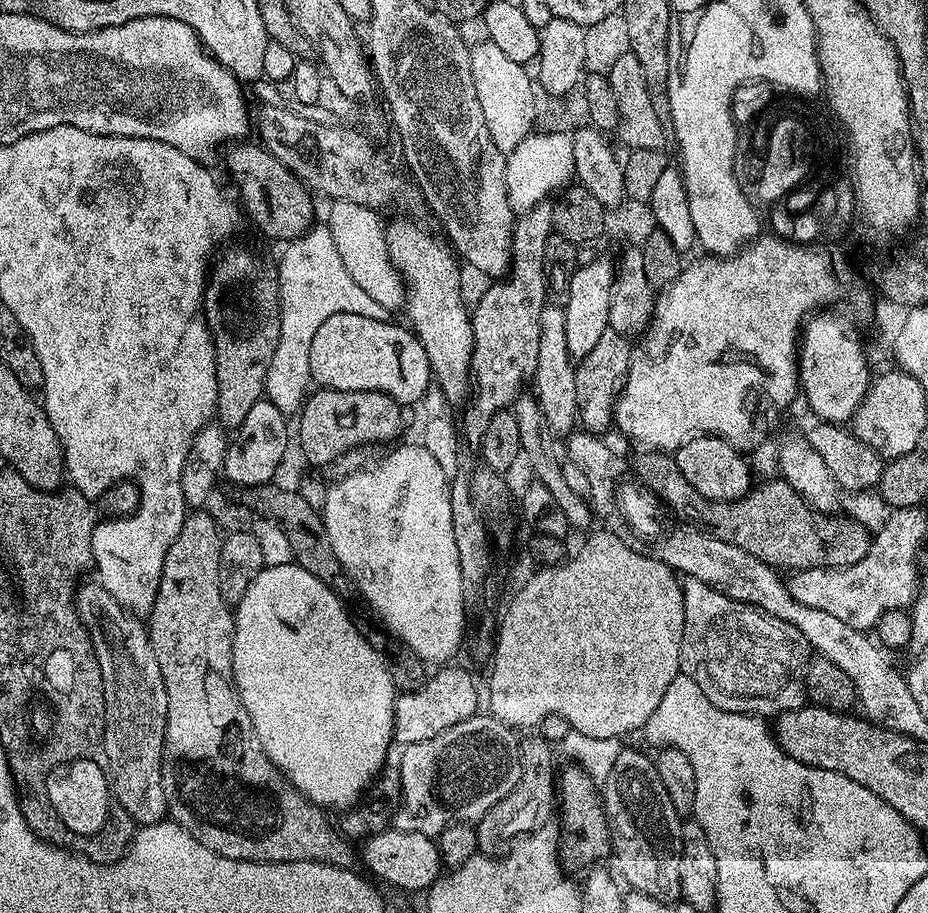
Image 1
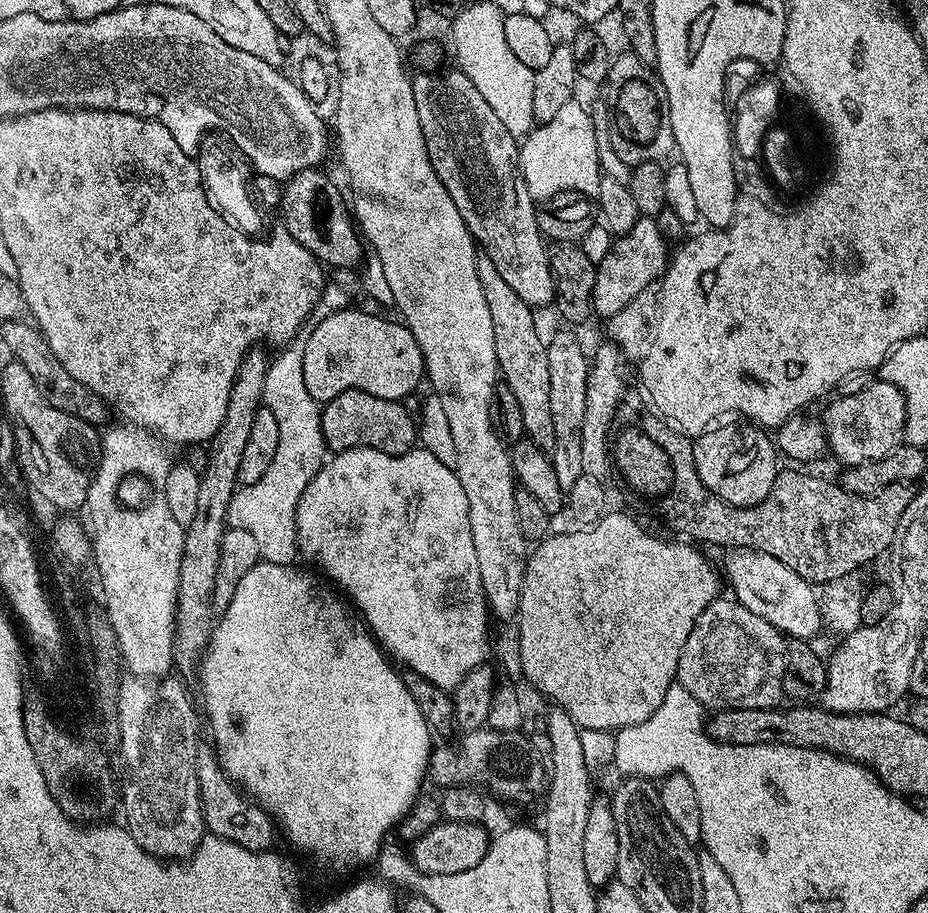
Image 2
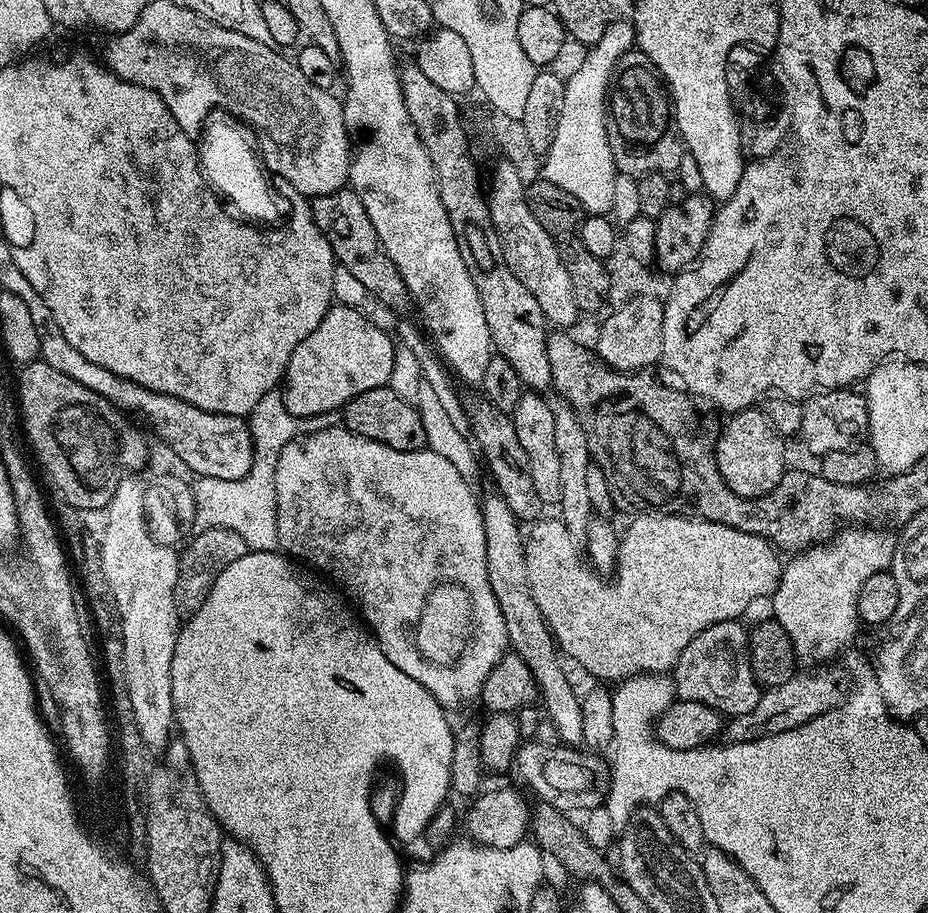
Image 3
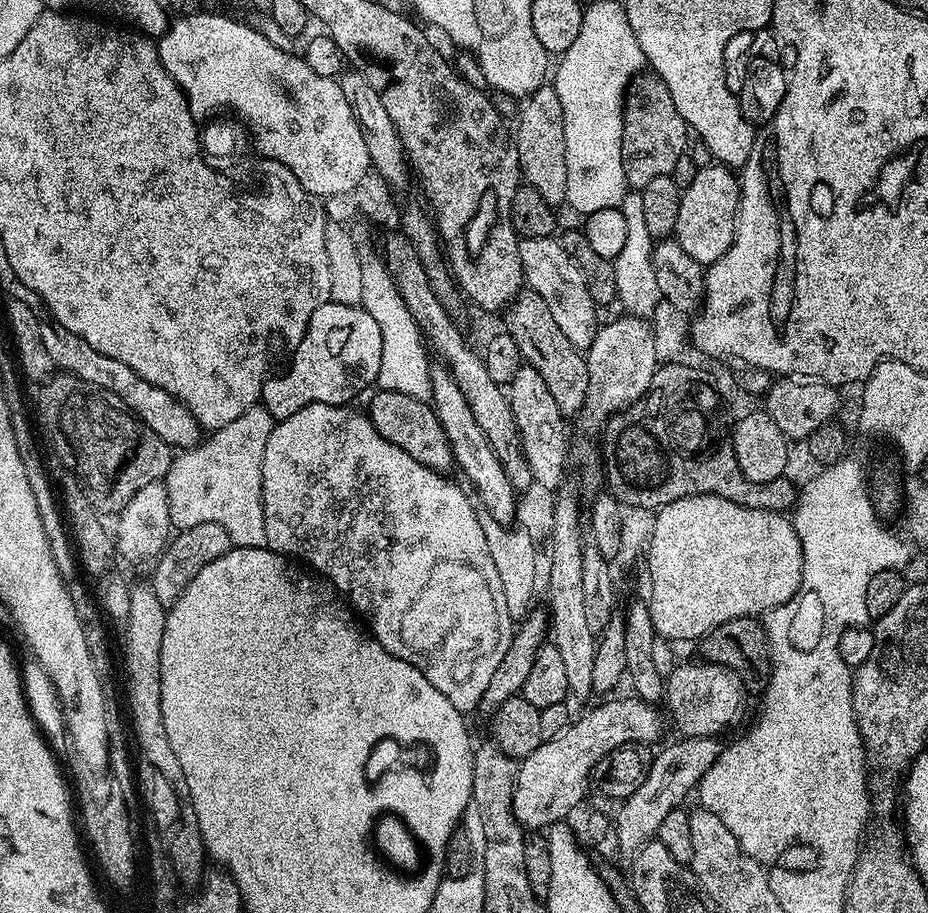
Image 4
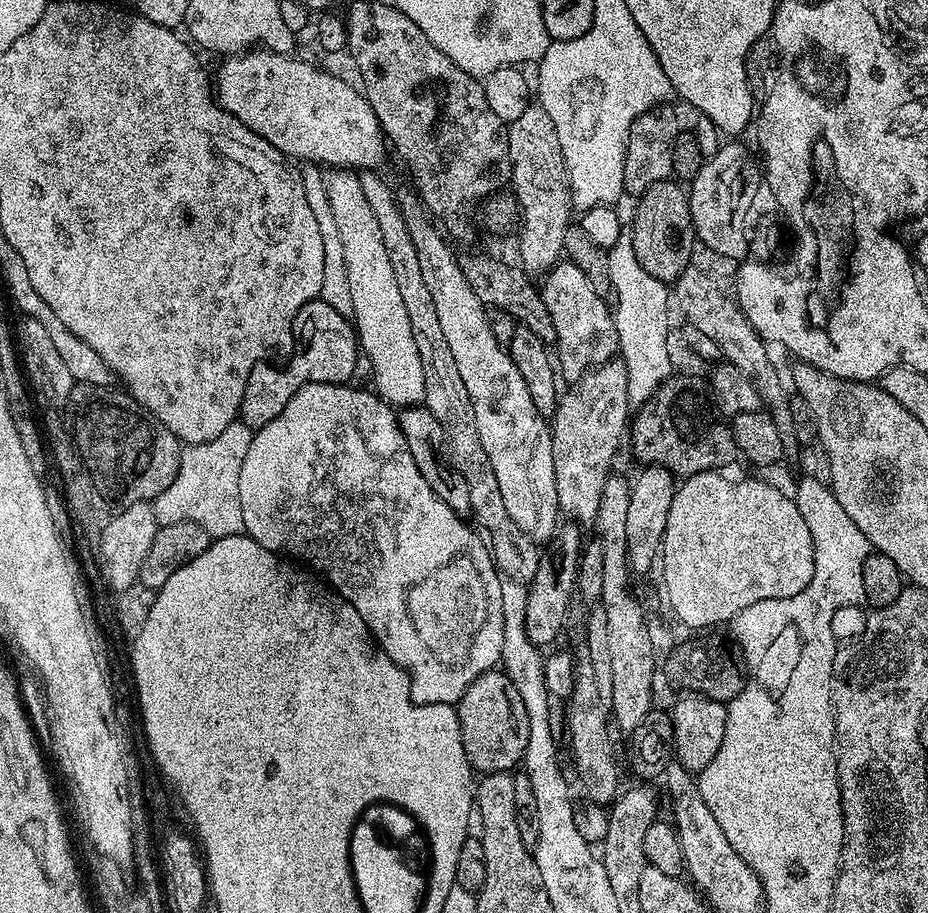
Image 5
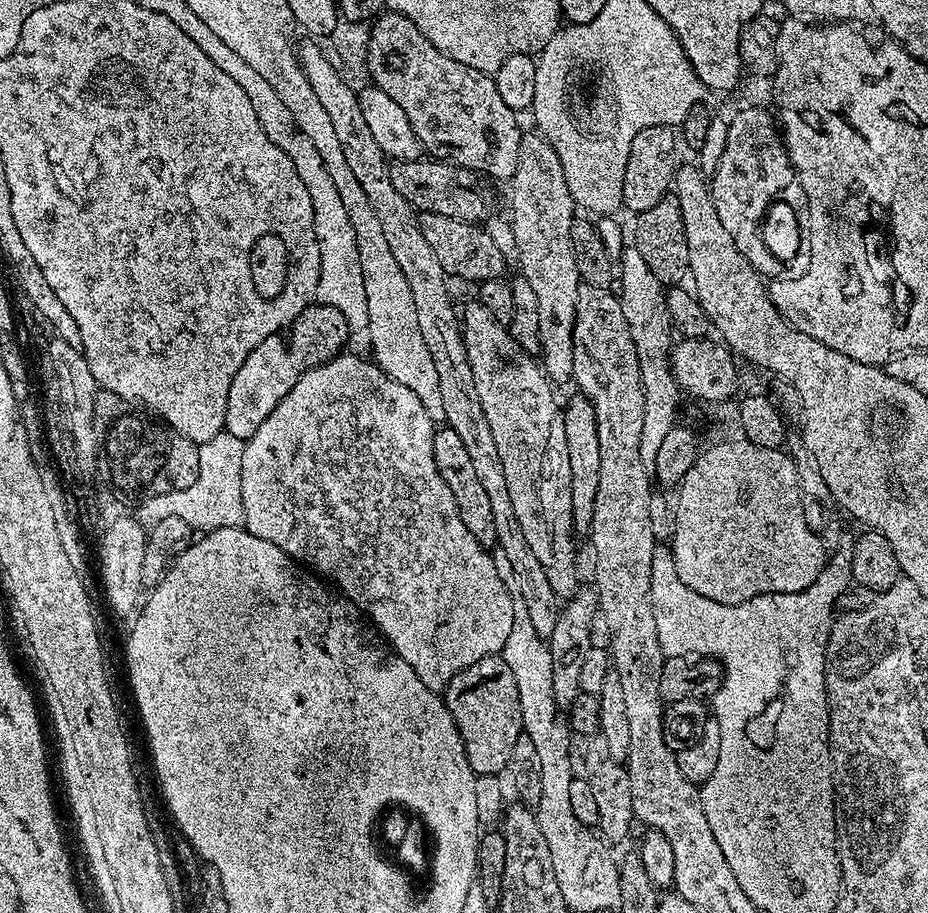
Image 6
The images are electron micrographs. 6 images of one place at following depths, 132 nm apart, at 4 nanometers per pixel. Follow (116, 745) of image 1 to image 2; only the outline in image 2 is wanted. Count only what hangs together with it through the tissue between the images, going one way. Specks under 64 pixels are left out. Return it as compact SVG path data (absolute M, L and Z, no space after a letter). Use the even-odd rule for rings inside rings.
M125 675L118 690L117 714L114 724L120 727L120 756L124 759L124 800L122 796L122 810L124 806L124 820L128 833L152 856L158 856L165 862L184 862L196 852L196 848L204 840L206 829L204 826L204 807L200 801L200 787L198 786L198 770L196 761L196 712L192 709L192 700L188 692L175 680L175 675L168 675L165 678L145 678L143 676Z

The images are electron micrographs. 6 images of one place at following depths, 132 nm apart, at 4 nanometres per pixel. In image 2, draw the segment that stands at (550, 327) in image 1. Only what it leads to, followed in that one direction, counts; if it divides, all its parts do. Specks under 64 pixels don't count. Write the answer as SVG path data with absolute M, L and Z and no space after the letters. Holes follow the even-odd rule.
M560 332L557 334L553 340L549 339L547 341L546 347L548 349L548 361L550 362L550 414L554 418L554 446L550 453L550 459L552 461L553 470L555 477L558 478L558 482L561 484L564 490L570 489L574 486L574 482L579 476L584 474L582 470L582 424L586 418L586 382L588 381L588 366L590 363L589 353L584 353L584 348L571 336L568 332Z

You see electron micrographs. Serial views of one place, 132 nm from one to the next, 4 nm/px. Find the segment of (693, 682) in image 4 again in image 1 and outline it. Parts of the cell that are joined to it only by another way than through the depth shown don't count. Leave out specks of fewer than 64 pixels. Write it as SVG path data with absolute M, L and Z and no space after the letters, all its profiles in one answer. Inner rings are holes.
M692 576L683 581L682 587L684 633L680 636L680 670L698 682L698 690L702 690L714 706L757 718L775 718L782 712L805 707L804 679L808 673L810 647L798 626L771 616L752 604L735 601Z

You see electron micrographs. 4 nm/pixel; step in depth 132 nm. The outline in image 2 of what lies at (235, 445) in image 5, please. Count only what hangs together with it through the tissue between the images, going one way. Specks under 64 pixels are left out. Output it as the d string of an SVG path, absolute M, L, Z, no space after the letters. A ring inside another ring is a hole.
M292 341L279 352L280 357L268 365L263 407L269 408L278 418L278 450L274 450L274 462L260 480L237 487L228 507L228 528L247 530L258 541L260 559L265 564L287 564L297 559L296 507L306 486L326 463L326 449L322 438L321 405L310 398L303 373L305 344Z

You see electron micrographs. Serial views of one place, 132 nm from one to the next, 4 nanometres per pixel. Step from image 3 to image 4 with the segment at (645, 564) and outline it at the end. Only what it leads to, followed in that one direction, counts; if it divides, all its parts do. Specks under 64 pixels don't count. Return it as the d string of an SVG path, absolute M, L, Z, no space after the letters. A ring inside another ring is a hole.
M714 494L678 498L656 512L656 525L646 547L648 596L646 603L657 637L699 641L722 622L743 616L759 617L794 598L802 582L802 542L783 512L738 506Z

